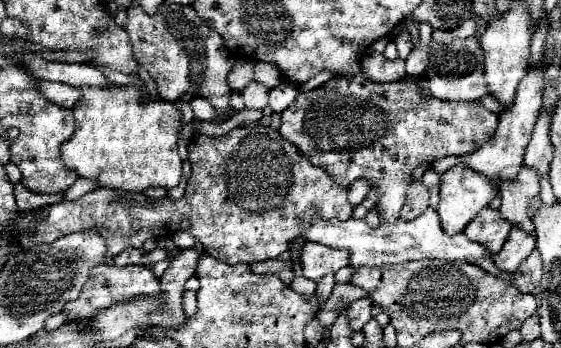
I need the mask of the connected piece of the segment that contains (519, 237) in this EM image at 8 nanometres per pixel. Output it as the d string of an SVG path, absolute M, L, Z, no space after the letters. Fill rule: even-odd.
M513 226L501 252L493 256L493 262L503 272L515 272L519 264L531 254L533 248L535 248L535 234L529 234L523 228Z

